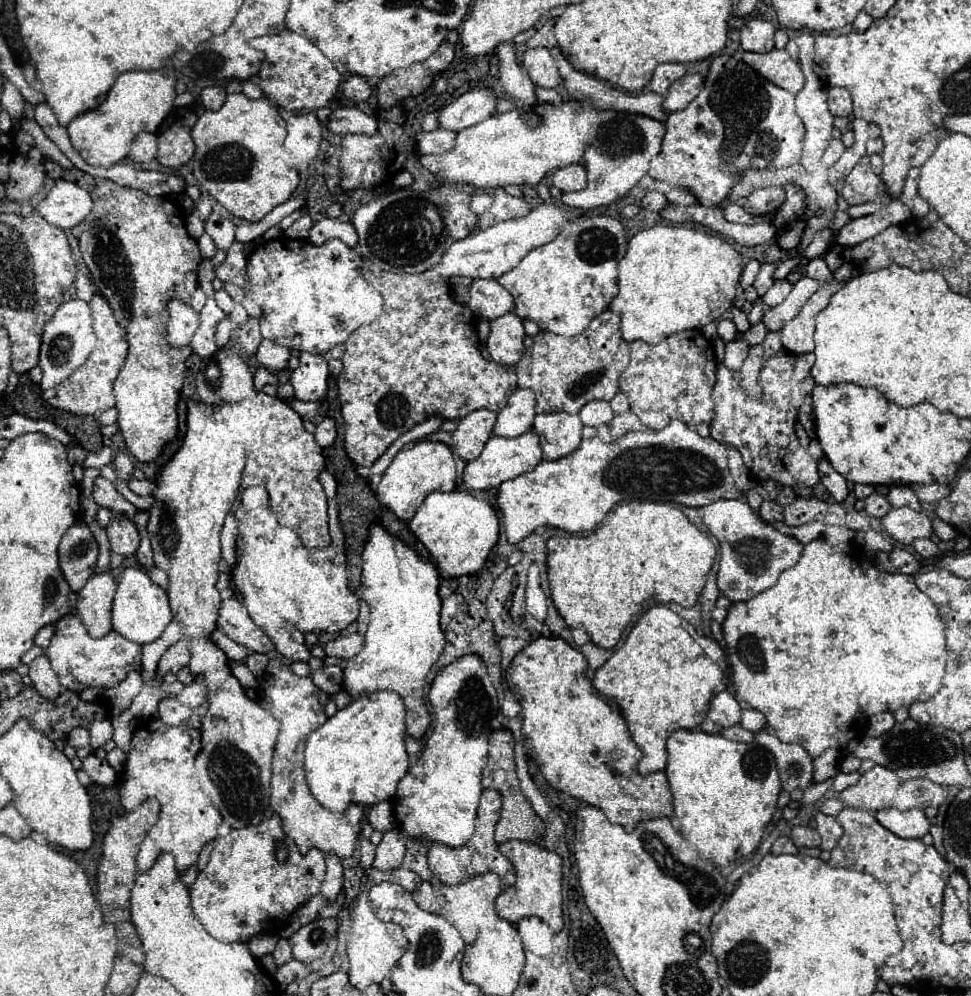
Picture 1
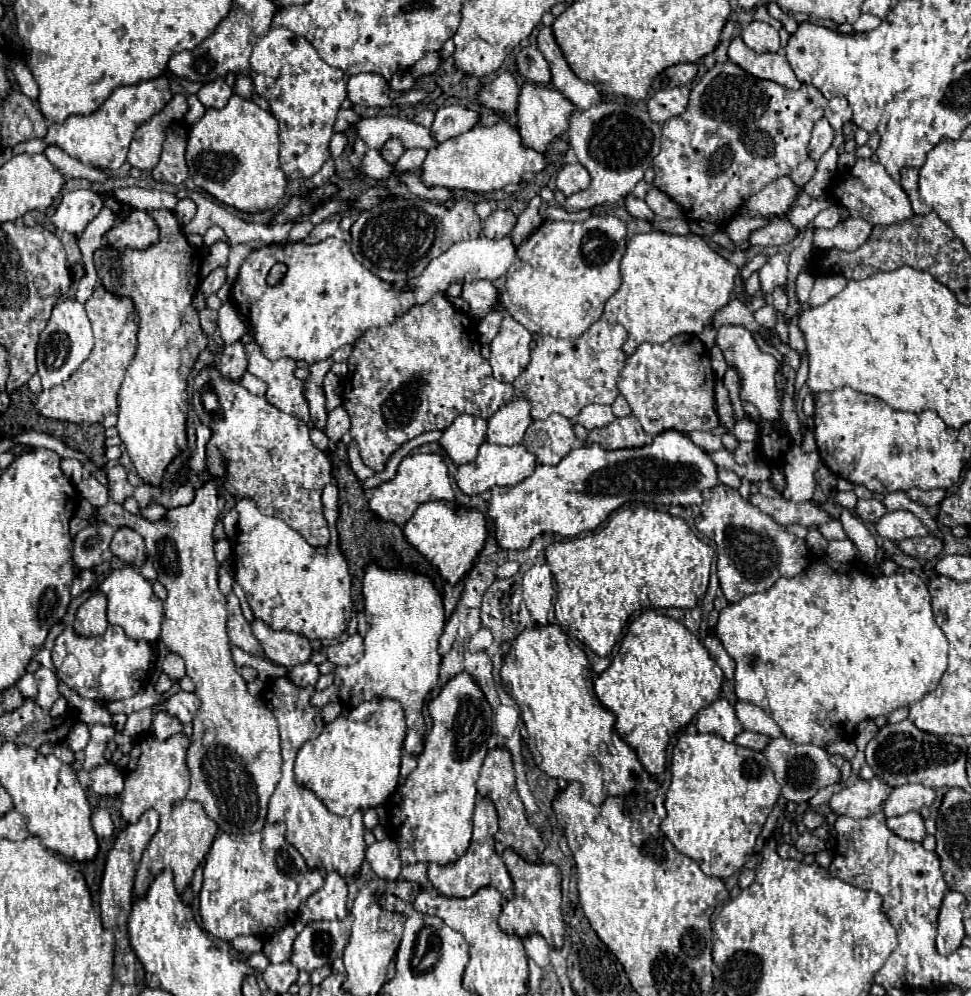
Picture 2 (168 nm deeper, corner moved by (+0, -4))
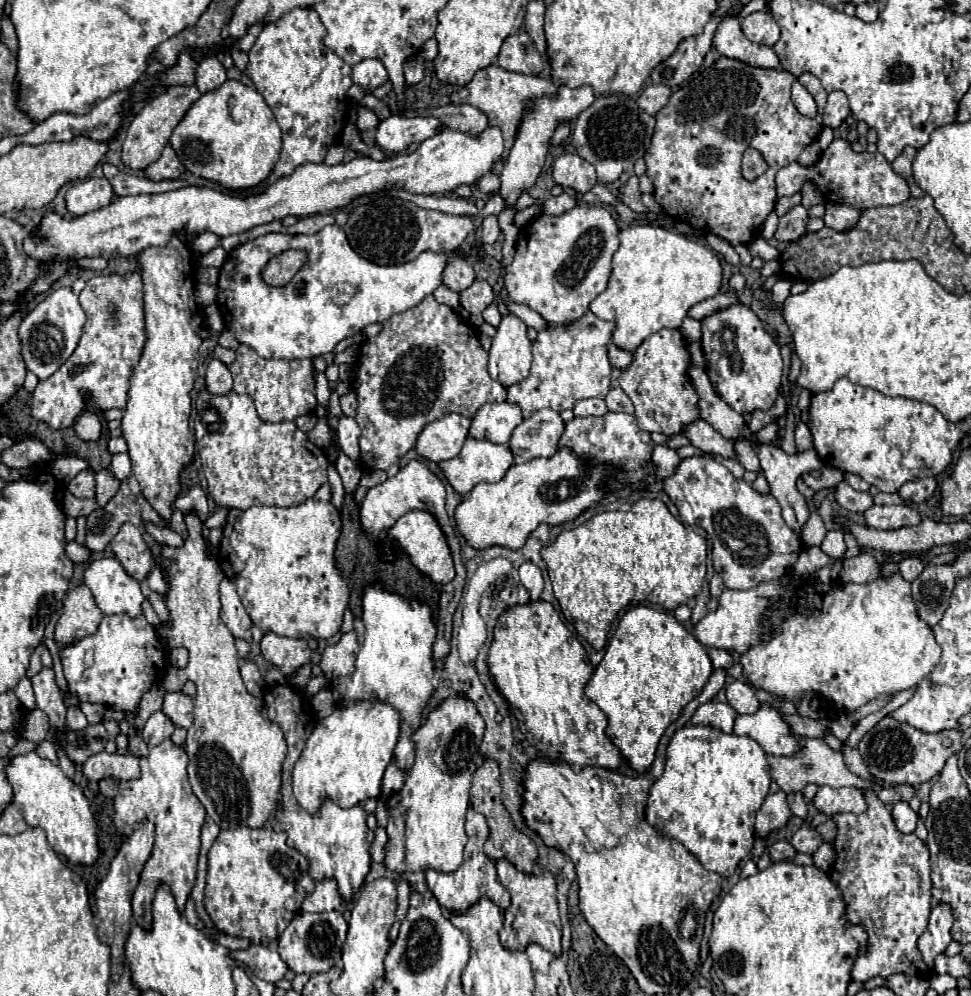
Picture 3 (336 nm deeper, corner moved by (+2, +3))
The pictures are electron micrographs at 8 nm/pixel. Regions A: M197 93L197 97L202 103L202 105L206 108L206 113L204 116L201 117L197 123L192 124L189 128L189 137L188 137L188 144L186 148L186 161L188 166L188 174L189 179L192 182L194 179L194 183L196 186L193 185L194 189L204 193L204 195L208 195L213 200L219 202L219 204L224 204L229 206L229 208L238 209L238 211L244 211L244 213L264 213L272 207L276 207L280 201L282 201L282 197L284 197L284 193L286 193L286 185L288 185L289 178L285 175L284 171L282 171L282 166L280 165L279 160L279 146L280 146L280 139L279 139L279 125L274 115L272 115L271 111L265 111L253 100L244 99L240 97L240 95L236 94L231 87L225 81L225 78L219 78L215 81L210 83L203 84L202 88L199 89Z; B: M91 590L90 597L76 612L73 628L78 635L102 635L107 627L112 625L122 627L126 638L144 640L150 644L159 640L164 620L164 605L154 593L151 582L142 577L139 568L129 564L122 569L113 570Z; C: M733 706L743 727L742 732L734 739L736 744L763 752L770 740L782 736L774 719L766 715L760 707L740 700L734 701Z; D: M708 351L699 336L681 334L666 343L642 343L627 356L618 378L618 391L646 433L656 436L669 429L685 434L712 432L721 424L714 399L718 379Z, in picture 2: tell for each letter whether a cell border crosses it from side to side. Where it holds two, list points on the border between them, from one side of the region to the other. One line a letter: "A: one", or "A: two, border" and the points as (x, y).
A: two, border (234, 91), (223, 107), (206, 109)
B: two, border (96, 588), (107, 598), (106, 617), (109, 624)
C: two, border (743, 730), (765, 734), (770, 739)
D: one

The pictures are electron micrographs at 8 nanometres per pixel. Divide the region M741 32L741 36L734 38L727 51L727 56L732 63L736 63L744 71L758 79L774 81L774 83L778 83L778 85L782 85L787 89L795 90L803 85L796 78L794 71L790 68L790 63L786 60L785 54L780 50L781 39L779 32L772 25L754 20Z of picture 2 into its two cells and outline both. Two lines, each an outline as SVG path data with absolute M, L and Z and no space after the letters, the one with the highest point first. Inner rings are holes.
M754 20L741 32L742 41L756 53L781 51L779 32L766 22Z
M737 36L731 42L727 56L732 63L736 63L744 71L758 79L774 81L774 83L778 83L782 87L793 90L799 89L803 85L796 78L782 51L777 53L756 53L747 47L741 36Z

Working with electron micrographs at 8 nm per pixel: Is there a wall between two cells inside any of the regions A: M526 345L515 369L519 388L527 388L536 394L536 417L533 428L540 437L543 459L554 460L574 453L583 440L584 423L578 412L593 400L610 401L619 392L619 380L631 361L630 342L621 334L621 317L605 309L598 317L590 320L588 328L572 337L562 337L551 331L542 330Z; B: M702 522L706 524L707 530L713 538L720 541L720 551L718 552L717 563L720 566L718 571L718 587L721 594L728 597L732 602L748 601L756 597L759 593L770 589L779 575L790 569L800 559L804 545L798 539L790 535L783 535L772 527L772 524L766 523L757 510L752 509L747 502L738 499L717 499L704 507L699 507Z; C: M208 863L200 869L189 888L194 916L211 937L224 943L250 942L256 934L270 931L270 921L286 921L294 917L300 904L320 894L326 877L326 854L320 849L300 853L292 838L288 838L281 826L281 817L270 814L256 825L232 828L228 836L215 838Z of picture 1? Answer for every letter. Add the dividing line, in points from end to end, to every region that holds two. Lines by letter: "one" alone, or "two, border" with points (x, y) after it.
A: two, border (537, 414), (553, 410), (563, 410), (576, 414)
B: one
C: one

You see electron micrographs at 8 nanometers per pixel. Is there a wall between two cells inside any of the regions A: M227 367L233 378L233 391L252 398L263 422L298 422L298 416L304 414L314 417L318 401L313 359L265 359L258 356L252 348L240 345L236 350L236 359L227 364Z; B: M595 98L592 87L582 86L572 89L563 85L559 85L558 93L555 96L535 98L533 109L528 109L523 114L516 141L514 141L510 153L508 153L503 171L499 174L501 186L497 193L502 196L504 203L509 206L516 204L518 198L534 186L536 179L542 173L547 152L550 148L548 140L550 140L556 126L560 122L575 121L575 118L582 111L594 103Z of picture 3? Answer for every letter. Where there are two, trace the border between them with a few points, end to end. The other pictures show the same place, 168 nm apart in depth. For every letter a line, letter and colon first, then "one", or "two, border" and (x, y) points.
A: one
B: one

